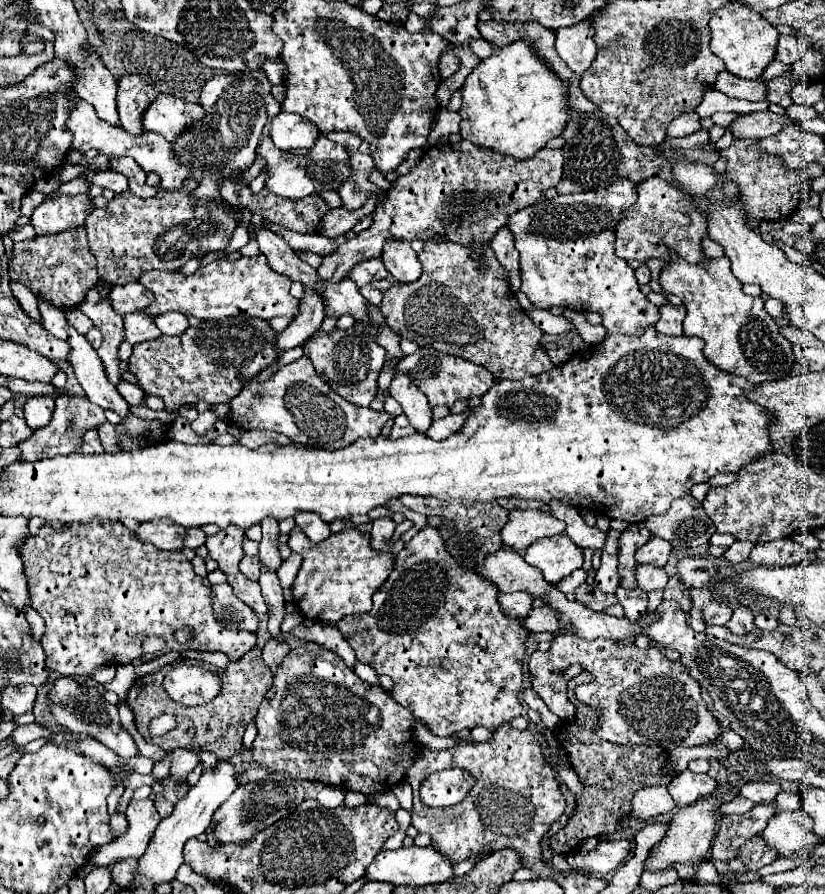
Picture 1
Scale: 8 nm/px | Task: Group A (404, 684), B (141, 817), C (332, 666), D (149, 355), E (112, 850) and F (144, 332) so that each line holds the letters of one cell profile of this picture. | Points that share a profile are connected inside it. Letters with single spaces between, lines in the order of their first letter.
A
B E
C
D
F

